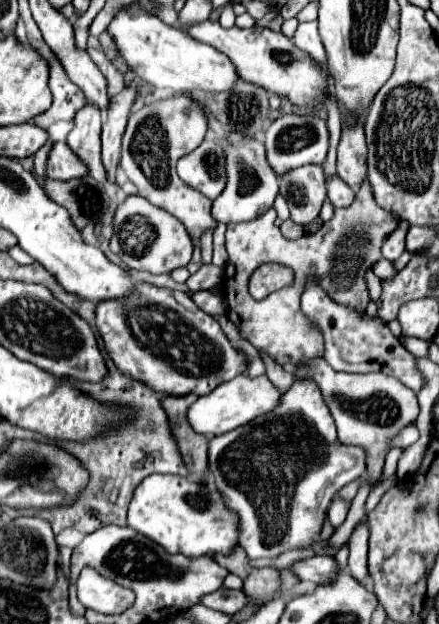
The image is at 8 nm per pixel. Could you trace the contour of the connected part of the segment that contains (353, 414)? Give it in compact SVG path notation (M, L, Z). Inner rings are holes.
M322 357L304 361L304 367L296 371L296 377L314 379L322 389L324 401L330 407L330 413L336 421L338 441L344 445L358 445L366 451L366 479L368 483L376 483L384 471L384 459L390 451L390 441L404 427L412 425L418 417L418 401L416 393L410 391L404 383L390 375L382 373L340 373L334 371Z

